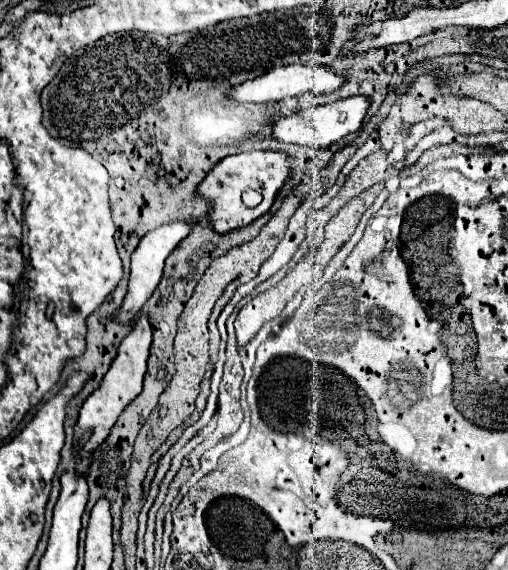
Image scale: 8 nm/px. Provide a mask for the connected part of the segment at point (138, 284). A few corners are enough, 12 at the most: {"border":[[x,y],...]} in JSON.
{"border":[[184,220],[150,230],[132,254],[128,294],[130,322],[156,290],[164,260],[190,234]]}

